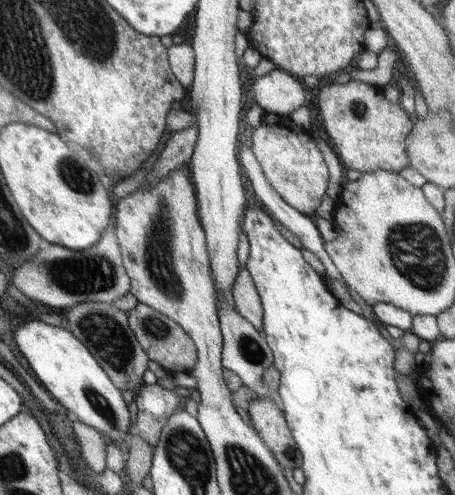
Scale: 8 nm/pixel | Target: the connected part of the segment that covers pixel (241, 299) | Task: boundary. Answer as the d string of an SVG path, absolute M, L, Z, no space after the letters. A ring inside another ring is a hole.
M243 268L233 284L232 290L235 309L248 321L260 334L264 328L264 308L261 295L248 268Z

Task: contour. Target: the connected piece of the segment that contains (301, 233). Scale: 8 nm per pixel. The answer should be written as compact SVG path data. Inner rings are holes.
M246 137L244 139L244 143L241 145L240 159L242 170L246 173L246 176L248 176L250 186L252 186L252 190L254 190L254 196L258 196L258 200L268 208L268 212L270 212L270 214L274 216L274 218L278 220L284 228L293 232L300 239L304 248L310 250L310 252L313 252L318 258L320 258L322 264L325 266L326 273L345 286L346 282L344 277L341 275L341 271L337 268L337 265L333 263L333 259L329 256L329 253L325 251L325 240L321 236L321 232L318 230L316 223L309 219L305 213L298 212L298 209L295 209L293 205L289 205L277 192L277 189L269 183L269 179L265 175L265 171L261 167L261 163L253 153L253 149L251 145L249 145L249 140Z

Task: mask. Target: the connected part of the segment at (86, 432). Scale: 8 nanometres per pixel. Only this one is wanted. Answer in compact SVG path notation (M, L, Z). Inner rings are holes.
M80 421L73 422L73 434L78 439L86 468L94 474L103 473L107 469L107 448L110 443L107 436Z

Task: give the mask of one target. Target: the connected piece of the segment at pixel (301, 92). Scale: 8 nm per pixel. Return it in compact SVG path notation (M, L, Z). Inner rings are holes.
M282 69L258 77L253 88L256 104L266 113L290 115L306 102L306 90L299 78Z

